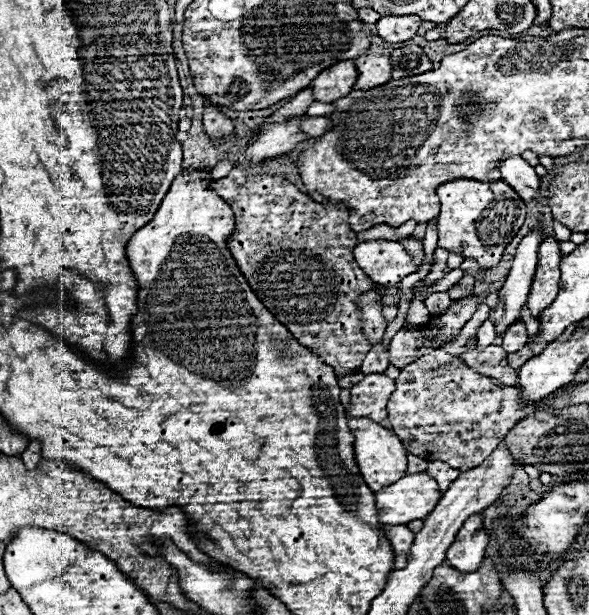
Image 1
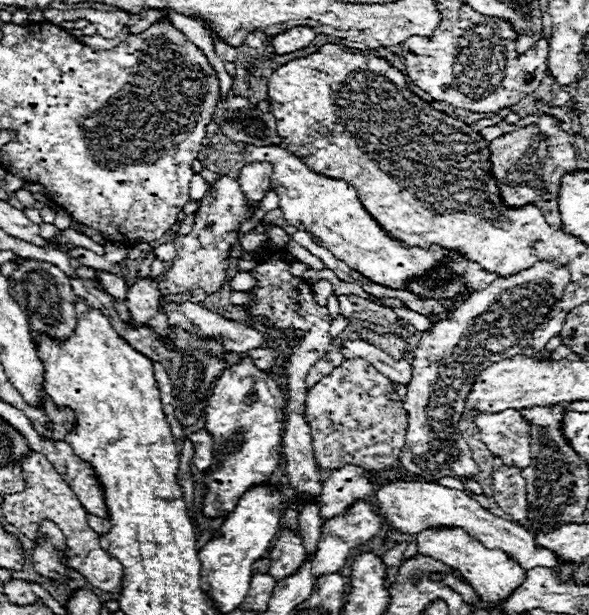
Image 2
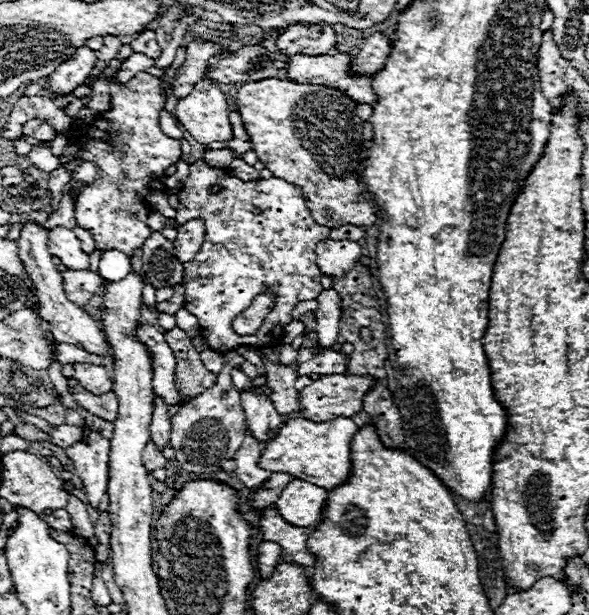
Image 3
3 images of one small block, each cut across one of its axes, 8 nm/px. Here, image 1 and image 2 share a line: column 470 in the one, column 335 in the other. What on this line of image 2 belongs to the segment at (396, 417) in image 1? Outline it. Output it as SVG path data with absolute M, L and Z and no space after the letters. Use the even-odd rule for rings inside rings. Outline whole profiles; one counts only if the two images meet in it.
M362 358L344 360L332 374L324 376L316 386L308 390L306 418L308 418L308 424L312 426L316 462L324 470L336 470L346 462L364 466L366 470L386 470L394 466L394 462L400 458L406 428L408 428L406 410L402 408L402 400L394 392L392 382Z

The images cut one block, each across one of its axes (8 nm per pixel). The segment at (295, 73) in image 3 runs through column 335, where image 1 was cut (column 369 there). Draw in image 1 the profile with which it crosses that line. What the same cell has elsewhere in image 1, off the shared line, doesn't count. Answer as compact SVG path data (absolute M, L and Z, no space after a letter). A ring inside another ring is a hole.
M368 54L360 56L354 60L354 66L358 70L358 78L354 88L366 90L366 88L376 88L382 86L390 80L390 58L388 56L378 56L378 54Z

